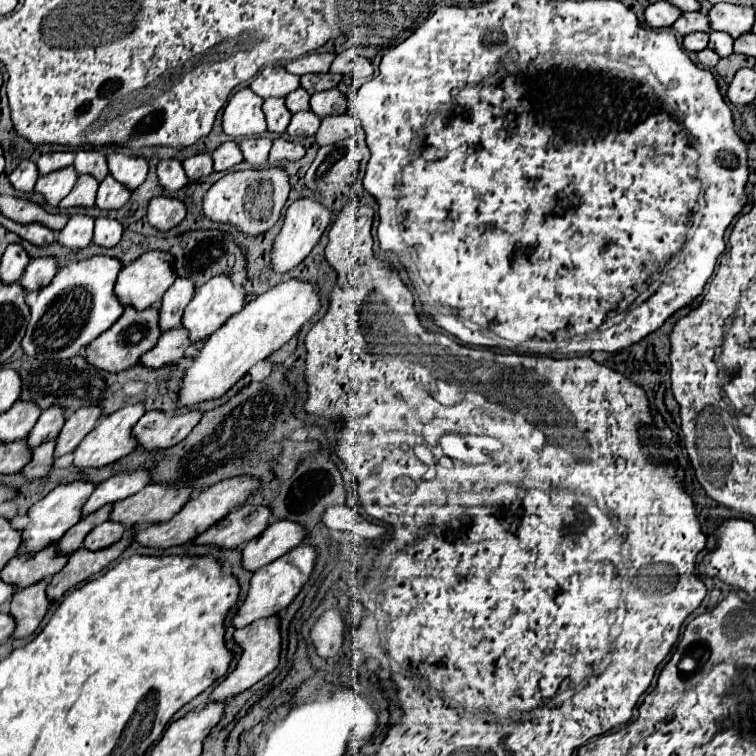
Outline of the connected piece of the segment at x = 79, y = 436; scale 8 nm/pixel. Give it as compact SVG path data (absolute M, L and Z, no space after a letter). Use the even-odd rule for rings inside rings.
M84 407L84 409L78 409L76 413L70 413L66 417L66 423L60 435L56 437L54 461L66 453L72 453L84 439L84 433L88 433L88 429L92 429L92 425L96 425L98 419L100 419L100 409L96 407Z

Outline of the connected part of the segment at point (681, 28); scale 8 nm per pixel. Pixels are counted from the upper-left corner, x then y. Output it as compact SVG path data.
M682 13L682 17L672 25L672 29L680 35L690 35L696 31L710 31L710 21L702 13Z

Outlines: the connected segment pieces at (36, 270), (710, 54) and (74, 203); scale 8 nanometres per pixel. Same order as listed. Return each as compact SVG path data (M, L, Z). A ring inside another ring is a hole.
M42 257L42 259L32 259L20 279L20 285L24 291L36 291L52 281L56 275L58 265L54 257Z
M704 49L704 51L700 51L700 53L698 53L698 59L700 59L700 63L702 63L704 67L708 67L708 69L716 67L716 63L720 61L720 57L718 57L712 49Z
M78 177L74 189L68 193L68 197L64 197L60 201L60 209L68 209L68 207L92 207L94 199L96 199L96 189L98 183L92 181L92 177Z

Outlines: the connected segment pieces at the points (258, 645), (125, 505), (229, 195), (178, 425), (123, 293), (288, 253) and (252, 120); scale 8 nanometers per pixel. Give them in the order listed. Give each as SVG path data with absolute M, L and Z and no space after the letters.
M270 617L270 619L264 619L264 621L254 621L252 625L248 625L244 629L236 629L232 639L242 651L240 659L236 663L236 669L230 675L226 675L218 683L218 687L210 693L210 697L208 697L210 703L222 703L222 701L234 699L236 695L250 689L254 683L258 683L262 677L270 675L276 669L278 657L280 657L280 619Z
M146 485L134 497L114 503L110 521L122 523L126 529L138 525L166 523L184 507L188 499L188 489L172 489L168 485Z
M278 167L234 171L234 173L226 173L206 191L202 201L202 211L210 221L232 225L242 235L256 237L256 235L264 235L280 219L282 207L288 199L288 191L290 191L288 175Z
M156 411L144 413L134 425L132 437L136 439L136 447L142 451L168 449L180 443L196 427L200 417L200 411L188 411L176 417L168 417Z
M144 253L132 265L126 265L118 273L114 287L116 299L122 307L134 307L138 311L160 303L160 297L176 281L172 273L172 257L168 253Z
M310 199L294 201L286 211L282 231L274 239L274 247L272 247L272 253L270 253L274 273L288 273L294 267L298 267L310 255L314 245L320 241L324 229L330 225L330 217L332 217L332 213L316 201L310 201Z
M240 89L228 101L222 115L222 129L230 137L252 137L266 131L266 119L262 113L264 99L252 89Z

